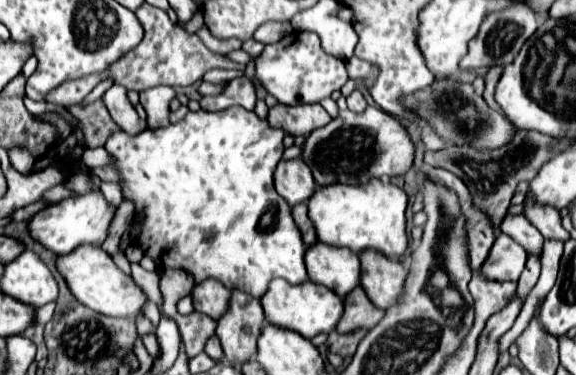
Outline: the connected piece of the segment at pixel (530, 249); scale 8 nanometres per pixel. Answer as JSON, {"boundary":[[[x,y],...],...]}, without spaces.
{"boundary":[[[507,215],[501,223],[501,231],[515,239],[529,255],[541,255],[545,239],[539,229],[535,229],[535,225],[529,223],[529,219],[523,215]]]}

